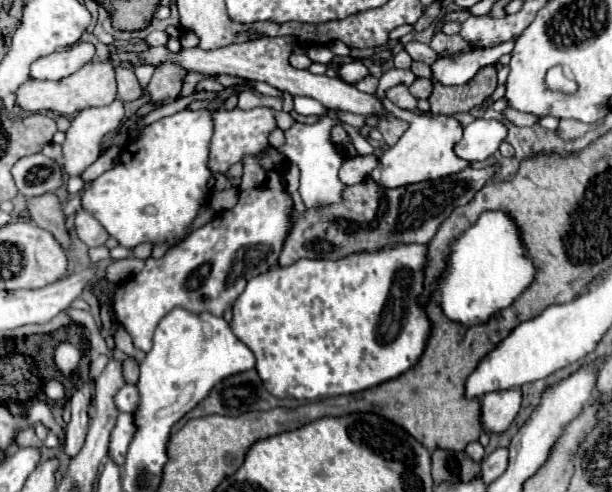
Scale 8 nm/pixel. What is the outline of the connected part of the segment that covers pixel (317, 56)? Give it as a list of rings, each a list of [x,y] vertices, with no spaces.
[[[318,46],[318,48],[310,48],[308,50],[308,58],[312,62],[322,62],[322,64],[330,64],[334,60],[334,54],[328,46]]]

